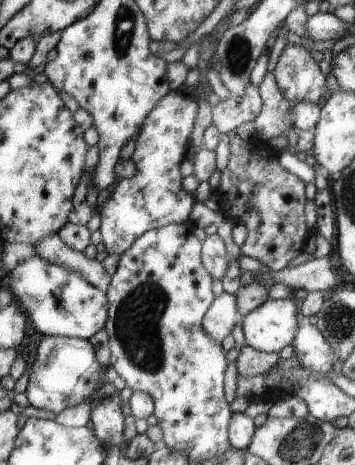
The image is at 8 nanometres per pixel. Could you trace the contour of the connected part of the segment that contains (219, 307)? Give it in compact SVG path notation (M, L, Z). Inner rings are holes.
M223 292L214 298L204 315L204 332L212 340L222 342L243 320L244 316L239 313L235 294Z

